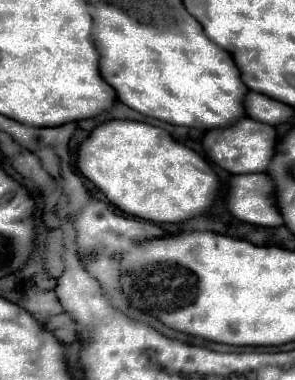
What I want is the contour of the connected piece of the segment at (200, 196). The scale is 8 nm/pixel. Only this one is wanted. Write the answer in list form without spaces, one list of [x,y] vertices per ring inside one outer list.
[[[113,119],[97,125],[91,131],[91,135],[81,143],[77,165],[79,171],[91,183],[95,183],[113,205],[117,205],[127,215],[147,219],[153,223],[183,223],[187,219],[199,217],[213,207],[221,193],[221,181],[217,173],[199,153],[175,141],[165,129],[141,121]]]

